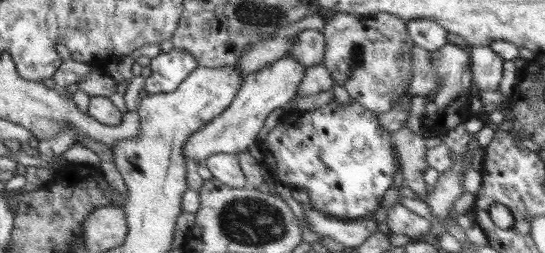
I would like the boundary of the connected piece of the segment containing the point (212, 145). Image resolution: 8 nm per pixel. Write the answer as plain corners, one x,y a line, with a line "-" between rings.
284,56
262,70
243,77
234,102
229,108
214,118
209,124
192,133
184,143
181,152
188,163
203,163
209,156
218,152
237,154
248,151
248,146
257,143
256,136
263,129
265,119
277,108
285,108
292,97
296,97
299,84
305,77
308,66
298,63
292,56

